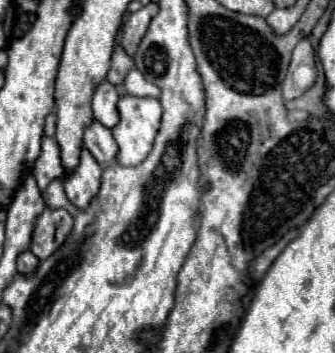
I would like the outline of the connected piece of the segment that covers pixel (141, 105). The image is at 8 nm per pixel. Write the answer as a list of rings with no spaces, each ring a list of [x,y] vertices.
[[[122,96],[118,102],[120,122],[112,130],[120,146],[118,162],[124,166],[140,164],[152,150],[160,128],[162,106],[158,98]]]

